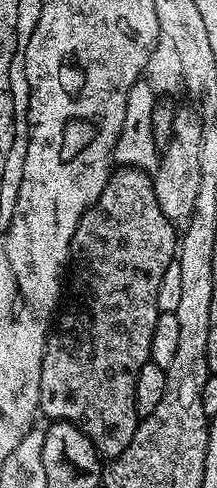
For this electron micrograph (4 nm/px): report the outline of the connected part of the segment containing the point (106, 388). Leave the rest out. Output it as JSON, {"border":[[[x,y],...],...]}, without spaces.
{"border":[[[121,166],[110,175],[107,186],[103,186],[103,194],[92,206],[90,206],[83,218],[79,218],[79,226],[75,226],[75,234],[71,238],[69,247],[69,258],[71,261],[71,276],[73,272],[73,285],[67,288],[67,303],[63,311],[56,317],[55,327],[49,333],[49,340],[45,343],[45,353],[43,354],[43,370],[39,378],[39,402],[41,403],[39,412],[42,417],[50,416],[50,421],[65,420],[69,424],[74,424],[76,428],[81,428],[87,438],[97,447],[98,453],[102,457],[112,458],[123,454],[135,434],[139,417],[135,406],[135,382],[139,378],[139,370],[150,363],[149,351],[151,350],[151,334],[155,334],[155,322],[157,321],[157,299],[159,298],[159,282],[163,282],[163,274],[167,271],[167,266],[171,266],[179,247],[179,232],[174,221],[163,214],[159,208],[159,198],[155,198],[152,175],[144,168],[133,168]]]}

